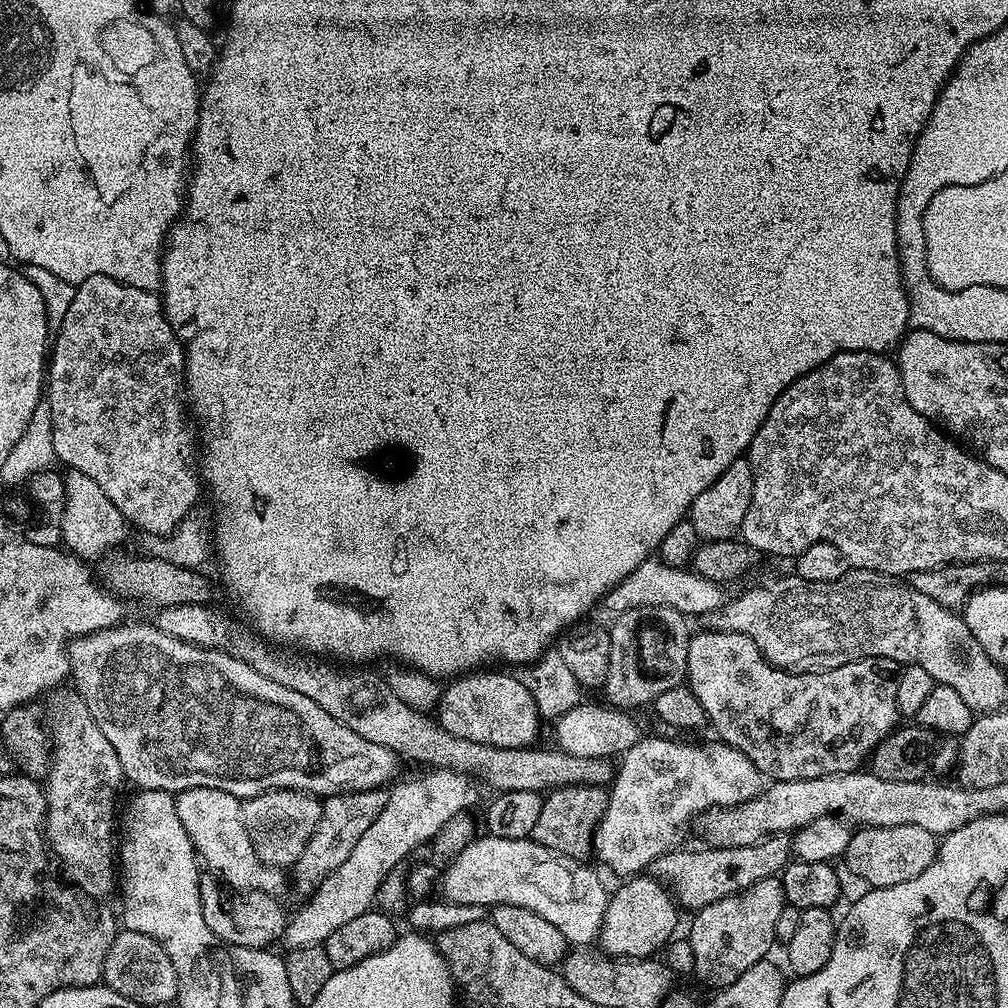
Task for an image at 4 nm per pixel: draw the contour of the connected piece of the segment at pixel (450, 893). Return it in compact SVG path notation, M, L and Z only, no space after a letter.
M484 834L484 837L473 838L468 845L461 852L451 857L447 861L448 869L443 869L442 879L439 881L438 888L442 893L444 891L443 899L449 905L456 906L455 904L488 904L487 906L495 906L497 904L513 904L514 906L522 906L526 910L534 910L534 914L538 914L542 918L546 918L546 922L551 922L554 926L558 926L558 930L562 930L562 934L568 940L569 945L572 946L588 946L588 943L595 941L600 934L600 927L604 921L606 914L606 906L608 905L608 898L610 895L609 889L604 889L600 885L600 880L596 877L596 872L592 868L587 868L587 863L571 859L567 856L561 856L552 852L546 846L542 846L536 840L531 838L526 840L507 840L506 838L498 838L491 834Z

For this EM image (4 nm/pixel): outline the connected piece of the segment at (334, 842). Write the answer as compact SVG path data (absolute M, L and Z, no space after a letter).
M371 788L361 792L339 792L323 801L322 811L318 818L318 826L314 826L314 834L310 834L310 842L306 842L306 850L296 859L296 888L303 894L316 891L316 885L323 882L346 858L350 858L350 850L358 843L358 838L370 830L370 822L382 814L382 806L386 806L388 792L384 788Z

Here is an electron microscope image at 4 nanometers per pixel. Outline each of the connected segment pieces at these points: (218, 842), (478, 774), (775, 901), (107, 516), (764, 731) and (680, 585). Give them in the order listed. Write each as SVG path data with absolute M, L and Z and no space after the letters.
M191 788L185 792L175 793L174 799L178 810L178 822L182 822L182 827L186 830L186 834L190 834L190 842L196 848L197 857L205 865L208 863L212 867L209 869L219 876L229 888L238 888L242 892L265 892L275 897L281 895L280 891L284 888L285 873L281 869L269 868L268 865L261 864L258 854L254 854L252 839L242 822L241 797L234 794L226 794L226 790Z
M207 604L161 607L158 612L160 617L155 617L154 623L167 636L199 648L216 648L219 652L228 652L258 670L258 674L290 690L298 690L298 694L306 694L310 702L318 702L318 706L322 706L322 710L326 710L330 718L338 718L338 722L354 730L358 738L366 738L366 742L378 742L378 746L386 746L386 750L390 750L401 761L413 760L416 764L424 764L420 766L449 768L481 785L489 784L496 788L497 793L530 790L544 794L553 788L569 788L575 784L589 784L592 788L599 788L611 785L614 779L614 764L611 759L578 758L559 750L550 752L546 748L540 748L541 746L499 748L458 738L433 719L431 721L423 711L402 702L402 698L398 698L398 694L390 690L383 675L360 672L364 670L347 672L344 669L347 667L337 666L332 662L319 664L316 661L319 659L316 658L299 660L296 656L275 656L263 639L257 638L247 627L231 628L224 621L223 614L215 612L214 608Z
M771 876L699 909L693 915L696 917L692 920L692 929L686 932L686 938L694 950L694 976L711 990L738 982L738 978L742 978L750 966L765 959L768 951L774 948L774 925L785 903L783 883Z
M69 471L64 476L66 498L64 499L64 513L60 523L60 538L63 547L73 556L80 557L85 562L99 561L113 550L119 549L120 543L130 533L130 525L124 515L106 498L102 486L98 482L86 478L86 474Z
M703 631L688 641L686 686L698 698L707 723L720 735L717 737L750 758L761 777L769 781L809 780L857 771L901 719L896 708L896 676L883 660L855 660L823 672L785 672L772 667L746 634Z
M649 558L630 570L622 582L618 582L604 595L602 608L611 614L629 612L639 608L673 608L686 618L711 614L726 602L725 589L721 585L702 578L688 568L666 566L658 558Z

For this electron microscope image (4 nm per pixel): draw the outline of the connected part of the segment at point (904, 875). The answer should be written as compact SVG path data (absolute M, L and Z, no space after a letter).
M864 826L853 831L844 851L842 863L854 874L858 874L858 877L864 878L871 889L898 886L898 882L910 882L910 878L918 878L918 874L922 874L926 866L933 864L937 847L937 836L930 834L930 830L922 830L922 826Z

